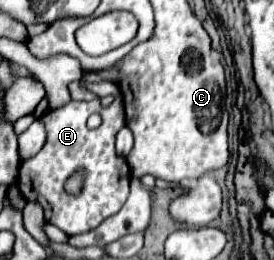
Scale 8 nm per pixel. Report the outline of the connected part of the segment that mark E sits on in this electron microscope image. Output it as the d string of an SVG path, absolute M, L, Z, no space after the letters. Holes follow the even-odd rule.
M100 99L94 101L70 101L58 109L46 111L40 121L46 129L44 147L30 159L20 163L16 185L26 201L40 203L44 209L44 219L58 229L62 229L68 237L86 233L96 229L104 219L118 213L130 192L130 169L126 159L116 153L114 137L126 125L124 121L124 103L122 99L114 99L110 107L102 107ZM92 113L102 115L102 127L88 129L86 121ZM76 167L88 169L86 187L78 197L70 197L64 193L64 181L76 171Z

